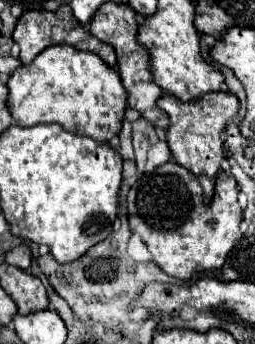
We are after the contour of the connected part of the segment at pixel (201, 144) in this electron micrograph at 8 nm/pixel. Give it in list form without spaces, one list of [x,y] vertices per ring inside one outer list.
[[[213,92],[209,96],[203,96],[195,102],[181,102],[175,96],[163,96],[159,100],[159,108],[169,114],[169,128],[167,128],[167,144],[173,152],[173,158],[177,164],[191,170],[205,190],[203,202],[207,205],[213,200],[215,192],[215,178],[221,168],[221,160],[225,156],[225,142],[221,134],[225,132],[227,124],[237,116],[239,112],[239,100],[233,94],[225,92]]]

